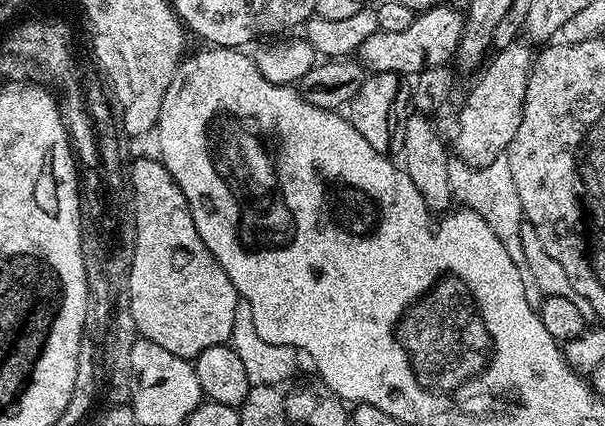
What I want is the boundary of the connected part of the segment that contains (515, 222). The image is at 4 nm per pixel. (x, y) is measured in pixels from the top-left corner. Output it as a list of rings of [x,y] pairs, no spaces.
[[[450,157],[447,164],[447,180],[451,184],[454,199],[464,209],[473,210],[479,216],[483,216],[483,220],[487,220],[487,228],[491,228],[491,232],[499,236],[499,244],[507,248],[507,253],[511,256],[515,268],[519,268],[519,277],[523,280],[523,292],[527,295],[527,304],[531,304],[533,310],[540,311],[543,295],[535,282],[535,277],[531,276],[531,272],[528,271],[527,259],[523,256],[520,235],[523,215],[519,204],[519,192],[515,192],[515,179],[511,176],[511,164],[508,157],[496,158],[494,162],[486,166],[472,166],[462,158]]]

